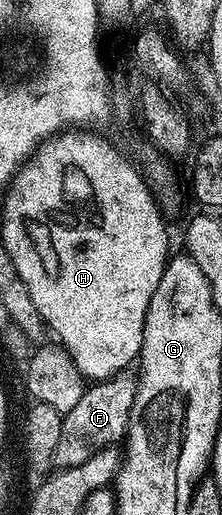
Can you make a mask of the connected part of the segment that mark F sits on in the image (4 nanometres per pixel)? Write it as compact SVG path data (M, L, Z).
M126 369L110 379L102 379L86 386L83 397L79 397L75 409L64 412L63 430L59 432L59 446L55 449L53 458L58 468L83 465L87 457L95 457L95 453L107 446L120 444L120 439L122 442L126 438L137 392L138 376L131 372L132 370Z

